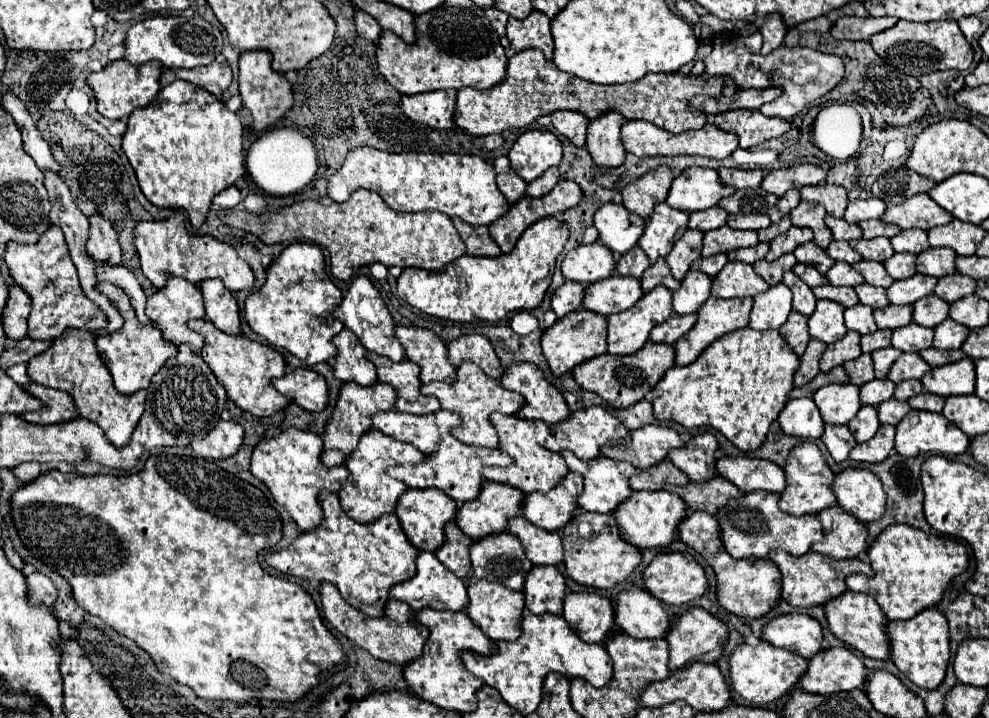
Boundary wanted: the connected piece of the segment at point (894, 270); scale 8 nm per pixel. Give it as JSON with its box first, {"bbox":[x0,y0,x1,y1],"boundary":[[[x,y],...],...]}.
{"bbox":[884,253,916,279],"boundary":[[[894,253],[884,261],[886,271],[892,279],[908,279],[916,273],[916,255],[914,253]]]}

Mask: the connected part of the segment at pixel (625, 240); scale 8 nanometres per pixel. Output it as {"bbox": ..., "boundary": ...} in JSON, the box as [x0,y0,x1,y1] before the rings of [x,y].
{"bbox":[594,203,646,255],"boundary":[[[604,203],[594,213],[594,227],[600,231],[600,241],[614,253],[622,255],[638,243],[646,223],[624,205]]]}

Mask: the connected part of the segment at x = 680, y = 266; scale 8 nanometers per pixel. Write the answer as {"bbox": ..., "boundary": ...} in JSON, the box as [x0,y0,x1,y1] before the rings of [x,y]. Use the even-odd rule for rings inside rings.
{"bbox":[666,229,702,281],"boundary":[[[688,229],[678,241],[676,245],[672,247],[670,255],[666,257],[668,265],[670,265],[670,271],[672,275],[682,281],[684,275],[688,273],[692,261],[700,259],[700,253],[702,253],[702,231],[694,231],[694,229]]]}

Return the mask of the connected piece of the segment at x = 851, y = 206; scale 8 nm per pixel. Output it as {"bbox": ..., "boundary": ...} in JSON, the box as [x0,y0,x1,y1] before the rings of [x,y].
{"bbox":[844,197,886,223],"boundary":[[[874,197],[854,199],[848,203],[844,219],[848,223],[860,223],[864,219],[880,219],[884,211],[886,211],[886,203],[882,203],[880,199],[874,199]]]}

